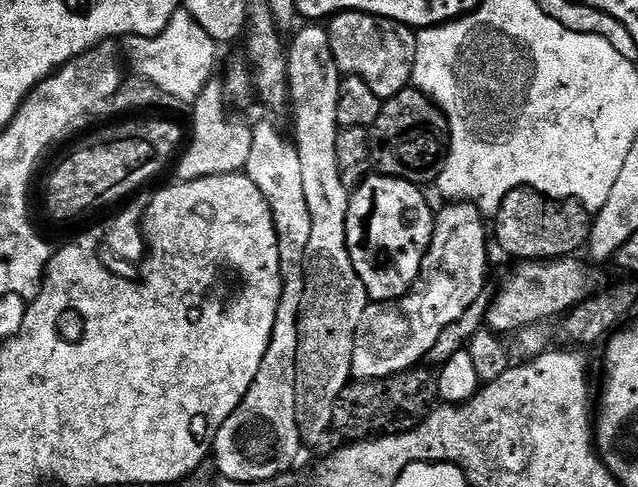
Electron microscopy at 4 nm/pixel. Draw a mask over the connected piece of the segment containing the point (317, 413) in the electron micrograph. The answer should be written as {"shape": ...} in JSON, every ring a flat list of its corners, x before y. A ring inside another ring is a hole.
{"shape":[[317,23,306,25,309,25,306,29,298,28,292,34,293,42,291,40,288,42,287,56,293,125,297,128,295,144,299,164,303,167,303,195,307,195,307,207,311,207,311,243,307,243,305,252,305,294,301,300,301,310,297,320,299,347,295,367,295,419,301,432,302,442,309,446,319,444,321,436,333,429,335,403,353,377,352,355,356,331,371,298,351,263,351,255,345,242,345,224,351,193,341,177,339,162,335,159,335,139,339,132,337,104,343,74,331,55,328,28,321,26,320,29,317,26,320,24]]}

